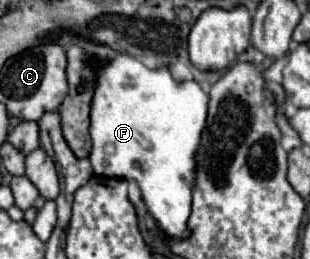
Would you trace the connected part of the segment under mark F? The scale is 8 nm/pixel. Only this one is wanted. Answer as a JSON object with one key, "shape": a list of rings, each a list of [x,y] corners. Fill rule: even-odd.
{"shape":[[[118,55],[100,65],[98,77],[90,111],[94,143],[90,163],[96,175],[134,179],[162,235],[176,241],[188,239],[194,153],[206,127],[208,95],[194,79],[174,83],[168,67],[148,69],[130,55]]]}

